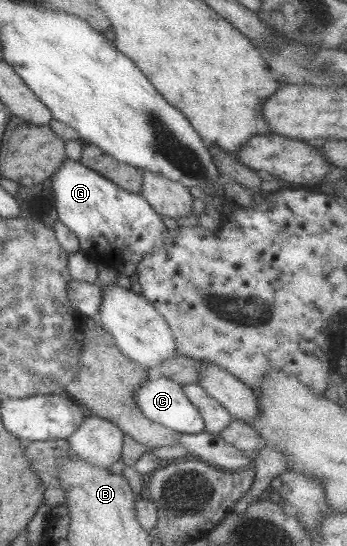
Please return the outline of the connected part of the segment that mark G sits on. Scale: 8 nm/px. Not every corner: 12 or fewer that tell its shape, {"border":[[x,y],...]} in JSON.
{"border":[[66,157],[56,219],[94,263],[151,254],[168,229],[140,194]]}

